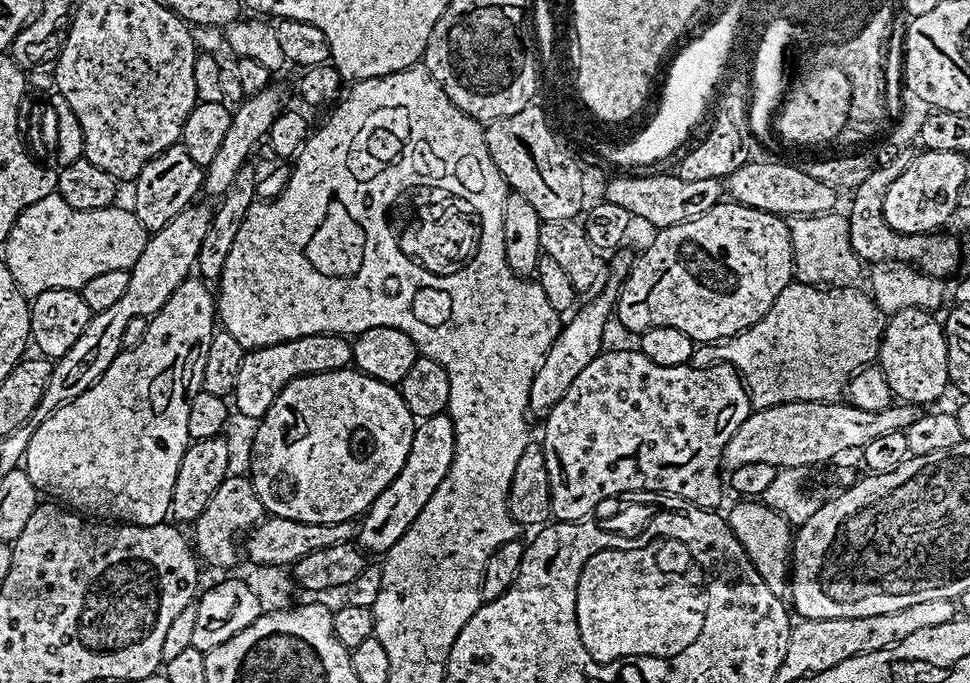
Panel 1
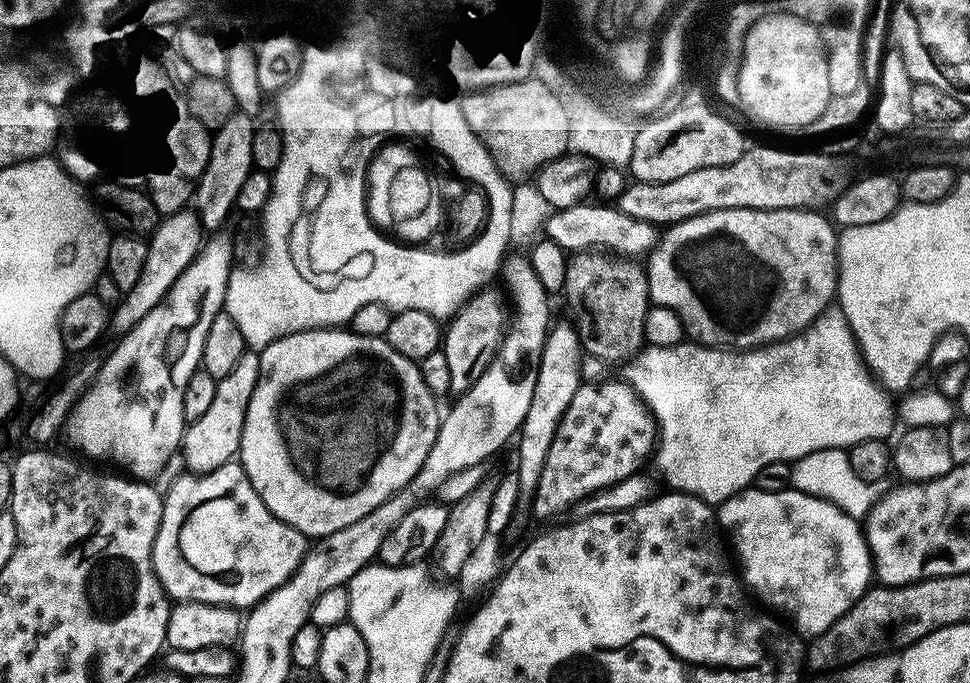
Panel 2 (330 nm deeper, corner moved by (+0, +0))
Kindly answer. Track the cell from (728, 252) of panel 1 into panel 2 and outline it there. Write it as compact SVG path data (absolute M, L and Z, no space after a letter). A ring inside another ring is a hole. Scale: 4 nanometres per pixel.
M723 208L671 225L647 257L651 303L674 310L689 341L713 348L751 350L803 332L838 292L838 232L831 219L823 220L818 213L803 208Z

